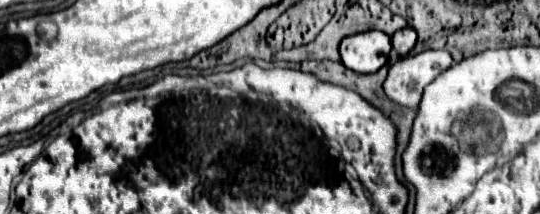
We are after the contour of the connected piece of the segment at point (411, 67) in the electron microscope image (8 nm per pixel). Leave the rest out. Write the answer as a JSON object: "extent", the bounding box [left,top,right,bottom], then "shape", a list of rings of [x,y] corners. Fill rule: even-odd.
{"extent":[384,51,454,109],"shape":[[[424,51],[394,63],[384,81],[386,95],[398,105],[418,109],[422,91],[454,63],[448,51]]]}

